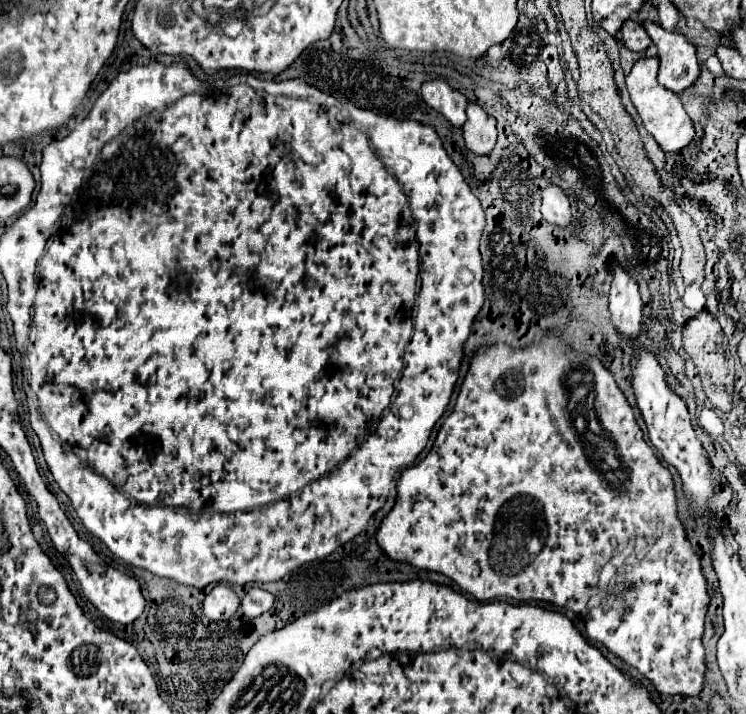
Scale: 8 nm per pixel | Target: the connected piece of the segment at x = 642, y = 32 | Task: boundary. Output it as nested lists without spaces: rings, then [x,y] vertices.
[[[628,19],[628,21],[624,23],[620,35],[622,35],[624,45],[626,45],[628,49],[632,49],[632,51],[646,51],[646,49],[652,45],[650,35],[646,33],[646,29],[644,29],[644,25],[642,25],[640,21]]]

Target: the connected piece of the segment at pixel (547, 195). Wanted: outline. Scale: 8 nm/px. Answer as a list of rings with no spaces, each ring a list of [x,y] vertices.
[[[548,185],[542,191],[542,215],[552,225],[566,227],[570,223],[570,219],[572,219],[570,201],[558,185]]]

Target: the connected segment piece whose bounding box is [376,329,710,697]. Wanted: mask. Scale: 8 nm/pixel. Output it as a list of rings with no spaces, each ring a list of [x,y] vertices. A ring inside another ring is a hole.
[[[554,329],[546,333],[540,341],[534,341],[528,347],[512,349],[504,343],[482,345],[470,359],[470,369],[462,381],[462,389],[458,393],[454,411],[444,419],[436,441],[430,449],[430,453],[416,465],[404,469],[400,473],[400,479],[396,483],[396,503],[390,509],[390,513],[382,519],[380,529],[376,531],[376,541],[386,557],[392,561],[408,563],[418,569],[428,569],[442,573],[458,583],[458,587],[478,601],[492,601],[492,599],[514,599],[514,601],[546,601],[554,603],[556,607],[570,609],[574,613],[588,615],[588,601],[594,597],[600,567],[610,561],[618,551],[622,551],[628,543],[628,537],[636,535],[636,549],[642,543],[642,549],[646,549],[646,555],[642,561],[636,561],[626,571],[626,583],[628,583],[628,597],[624,583],[618,583],[612,593],[624,595],[618,599],[608,599],[612,603],[606,603],[606,613],[600,613],[600,617],[586,617],[586,633],[588,639],[602,643],[610,653],[614,653],[618,659],[622,659],[626,665],[638,669],[660,695],[682,695],[682,697],[696,697],[702,691],[704,685],[704,673],[706,673],[706,659],[704,659],[704,645],[702,645],[702,633],[704,633],[704,619],[710,605],[708,595],[708,583],[702,575],[700,567],[700,555],[690,545],[682,521],[678,517],[678,499],[674,491],[674,479],[670,469],[656,457],[652,447],[642,437],[642,429],[638,427],[632,407],[628,405],[624,393],[616,385],[610,369],[602,365],[602,361],[594,355],[576,353],[568,347],[568,343],[562,339],[560,329]],[[612,541],[618,543],[618,549],[614,553]]]

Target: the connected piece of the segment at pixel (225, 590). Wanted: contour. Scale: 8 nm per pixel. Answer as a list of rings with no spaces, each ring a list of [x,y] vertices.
[[[216,585],[204,599],[204,613],[210,621],[230,619],[238,607],[240,599],[228,585]]]

